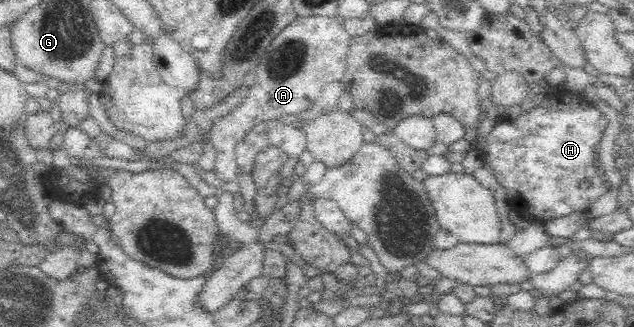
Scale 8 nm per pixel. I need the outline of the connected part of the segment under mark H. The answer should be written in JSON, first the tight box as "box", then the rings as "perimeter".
{"box":[484,84,610,221],"perimeter":[[[563,84],[545,86],[546,98],[529,113],[523,112],[517,119],[500,119],[485,139],[484,163],[491,167],[498,185],[503,187],[508,208],[533,221],[549,221],[558,217],[585,213],[601,196],[609,191],[610,184],[593,164],[598,143],[602,139],[608,120],[592,103],[571,103],[573,93],[563,91]]]}

